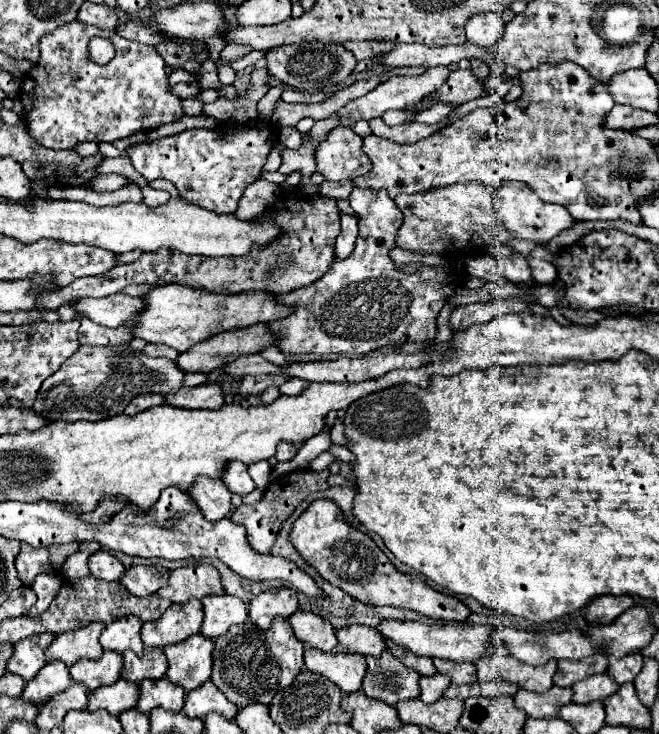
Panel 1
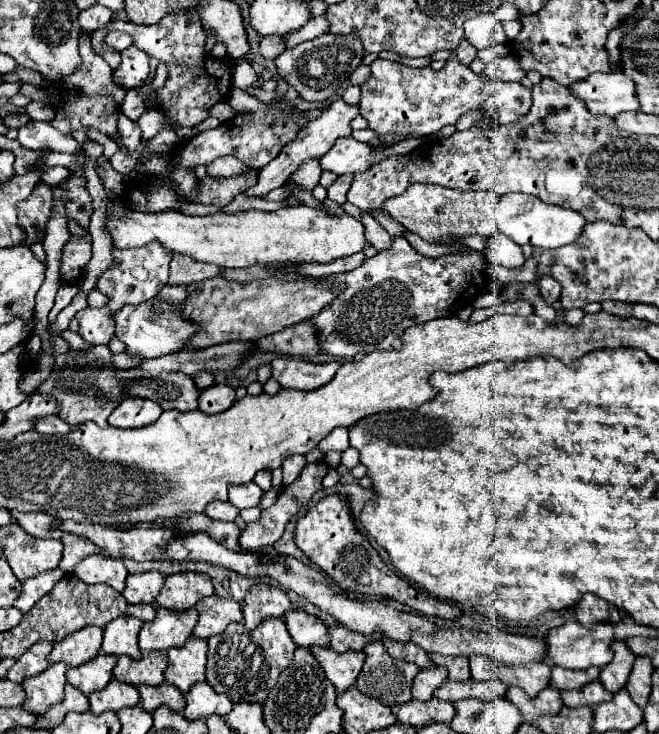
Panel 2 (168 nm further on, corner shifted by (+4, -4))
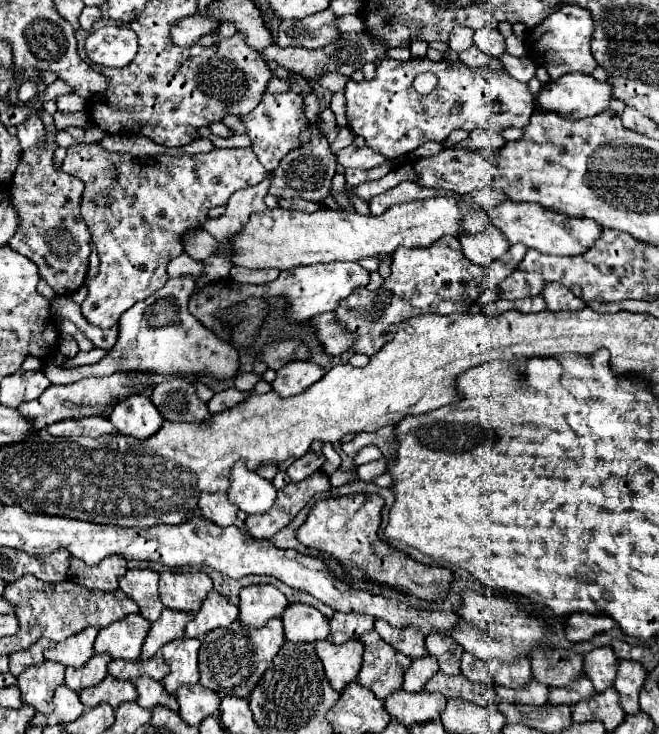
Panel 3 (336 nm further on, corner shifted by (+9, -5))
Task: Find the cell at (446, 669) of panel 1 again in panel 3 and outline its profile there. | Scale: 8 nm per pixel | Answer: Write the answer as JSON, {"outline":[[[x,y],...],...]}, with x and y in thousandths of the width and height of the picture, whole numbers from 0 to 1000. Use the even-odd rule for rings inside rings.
{"outline":[[[656,862],[653,868],[646,868],[646,884],[656,895],[665,898],[671,917],[677,917],[677,920],[698,917],[698,895],[704,890],[704,881],[698,876],[692,876],[683,868]]]}

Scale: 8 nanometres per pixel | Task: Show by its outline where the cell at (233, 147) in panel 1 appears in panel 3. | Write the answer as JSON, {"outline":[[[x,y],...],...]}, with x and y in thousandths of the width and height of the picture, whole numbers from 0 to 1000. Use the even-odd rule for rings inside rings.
{"outline":[[[425,127],[425,129],[398,129],[392,146],[373,157],[364,157],[364,165],[373,173],[373,184],[379,187],[379,203],[388,208],[392,219],[404,233],[416,233],[428,214],[452,200],[452,181],[464,173],[464,157],[458,146],[458,129],[449,127]]]}

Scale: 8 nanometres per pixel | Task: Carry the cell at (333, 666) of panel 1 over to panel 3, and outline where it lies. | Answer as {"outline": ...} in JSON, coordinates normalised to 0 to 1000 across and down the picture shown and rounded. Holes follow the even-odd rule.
{"outline":[[[492,871],[480,873],[476,881],[492,906],[501,933],[507,933],[507,939],[516,944],[543,920],[552,879],[546,873],[525,873],[519,879],[507,879],[501,871]]]}

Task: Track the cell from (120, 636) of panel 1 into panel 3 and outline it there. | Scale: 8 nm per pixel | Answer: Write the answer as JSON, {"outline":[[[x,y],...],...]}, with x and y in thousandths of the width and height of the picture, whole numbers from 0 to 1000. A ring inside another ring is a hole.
{"outline":[[[191,838],[188,843],[152,857],[143,887],[164,890],[170,898],[203,901],[212,895],[215,873],[228,849],[215,838]]]}

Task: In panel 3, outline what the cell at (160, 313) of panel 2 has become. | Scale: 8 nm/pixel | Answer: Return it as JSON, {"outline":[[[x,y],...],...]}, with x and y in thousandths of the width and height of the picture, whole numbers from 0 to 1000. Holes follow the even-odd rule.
{"outline":[[[291,377],[255,380],[246,394],[209,410],[200,421],[185,426],[179,437],[179,465],[173,475],[149,495],[94,503],[82,497],[67,497],[67,508],[79,522],[109,522],[127,514],[161,514],[179,505],[246,505],[264,511],[316,508],[325,516],[355,514],[361,505],[361,478],[349,467],[337,467],[319,448],[300,440],[285,424],[285,407],[297,386]]]}

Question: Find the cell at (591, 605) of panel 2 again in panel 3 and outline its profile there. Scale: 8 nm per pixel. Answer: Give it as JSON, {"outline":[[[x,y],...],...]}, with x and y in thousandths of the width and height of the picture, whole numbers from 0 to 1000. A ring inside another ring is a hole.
{"outline":[[[868,835],[859,846],[859,868],[868,876],[880,876],[880,873],[892,873],[907,862],[917,862],[923,857],[932,854],[932,846],[926,841],[920,841],[917,835],[898,838],[898,835]]]}

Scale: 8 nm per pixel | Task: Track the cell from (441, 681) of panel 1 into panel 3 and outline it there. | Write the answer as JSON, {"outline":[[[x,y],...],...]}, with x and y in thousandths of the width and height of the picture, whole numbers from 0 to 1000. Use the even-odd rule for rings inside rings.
{"outline":[[[643,895],[640,901],[625,901],[622,911],[613,917],[613,941],[634,944],[643,939],[646,928],[665,914],[665,901],[659,895]]]}

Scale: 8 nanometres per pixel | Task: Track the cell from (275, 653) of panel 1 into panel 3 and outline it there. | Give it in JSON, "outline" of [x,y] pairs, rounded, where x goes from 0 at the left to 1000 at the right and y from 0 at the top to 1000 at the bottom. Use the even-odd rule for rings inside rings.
{"outline":[[[410,843],[401,854],[373,854],[355,846],[346,854],[331,854],[313,862],[303,881],[303,933],[337,947],[376,952],[404,911],[413,906],[425,881],[431,879],[431,854],[425,843]]]}

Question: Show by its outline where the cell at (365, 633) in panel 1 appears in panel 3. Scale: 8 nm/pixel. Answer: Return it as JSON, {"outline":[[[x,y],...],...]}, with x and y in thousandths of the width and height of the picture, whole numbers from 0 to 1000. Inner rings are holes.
{"outline":[[[507,832],[501,843],[501,871],[507,876],[522,876],[528,871],[546,871],[549,862],[558,862],[564,857],[568,857],[568,843],[561,838]]]}

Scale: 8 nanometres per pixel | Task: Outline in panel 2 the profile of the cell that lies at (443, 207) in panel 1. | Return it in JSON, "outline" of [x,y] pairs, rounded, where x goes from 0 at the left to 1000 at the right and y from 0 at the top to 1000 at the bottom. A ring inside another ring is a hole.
{"outline":[[[630,251],[621,253],[618,262],[608,267],[590,270],[581,275],[581,286],[612,305],[621,316],[639,322],[648,330],[663,332],[666,324],[675,324],[681,319],[690,322],[709,322],[709,319],[727,319],[727,322],[745,322],[754,316],[751,302],[742,297],[745,278],[751,275],[748,262],[703,262],[703,259],[684,259],[675,253],[654,253],[654,251]]]}

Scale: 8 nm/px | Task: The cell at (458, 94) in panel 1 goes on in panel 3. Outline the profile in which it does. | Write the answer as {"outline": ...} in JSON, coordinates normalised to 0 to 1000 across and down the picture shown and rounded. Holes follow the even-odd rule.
{"outline":[[[580,80],[571,91],[568,108],[552,110],[528,110],[525,116],[525,157],[531,165],[531,176],[537,184],[549,184],[555,189],[555,198],[568,203],[571,208],[583,211],[586,217],[616,211],[637,200],[646,192],[665,192],[671,195],[689,176],[719,178],[719,176],[768,176],[768,173],[795,173],[810,151],[810,135],[801,124],[798,113],[783,110],[774,105],[765,94],[710,94],[698,83],[653,83],[653,80],[622,80],[622,83],[598,83],[598,80]],[[656,97],[665,105],[665,116],[653,129],[637,129],[628,124],[625,110],[634,99]]]}

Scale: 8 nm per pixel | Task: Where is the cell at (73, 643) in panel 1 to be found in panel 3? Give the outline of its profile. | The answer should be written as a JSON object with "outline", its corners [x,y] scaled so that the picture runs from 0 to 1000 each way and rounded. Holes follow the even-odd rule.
{"outline":[[[134,854],[97,873],[91,873],[82,884],[70,887],[70,898],[88,901],[100,909],[127,906],[143,892],[143,871],[149,865],[149,854]]]}

